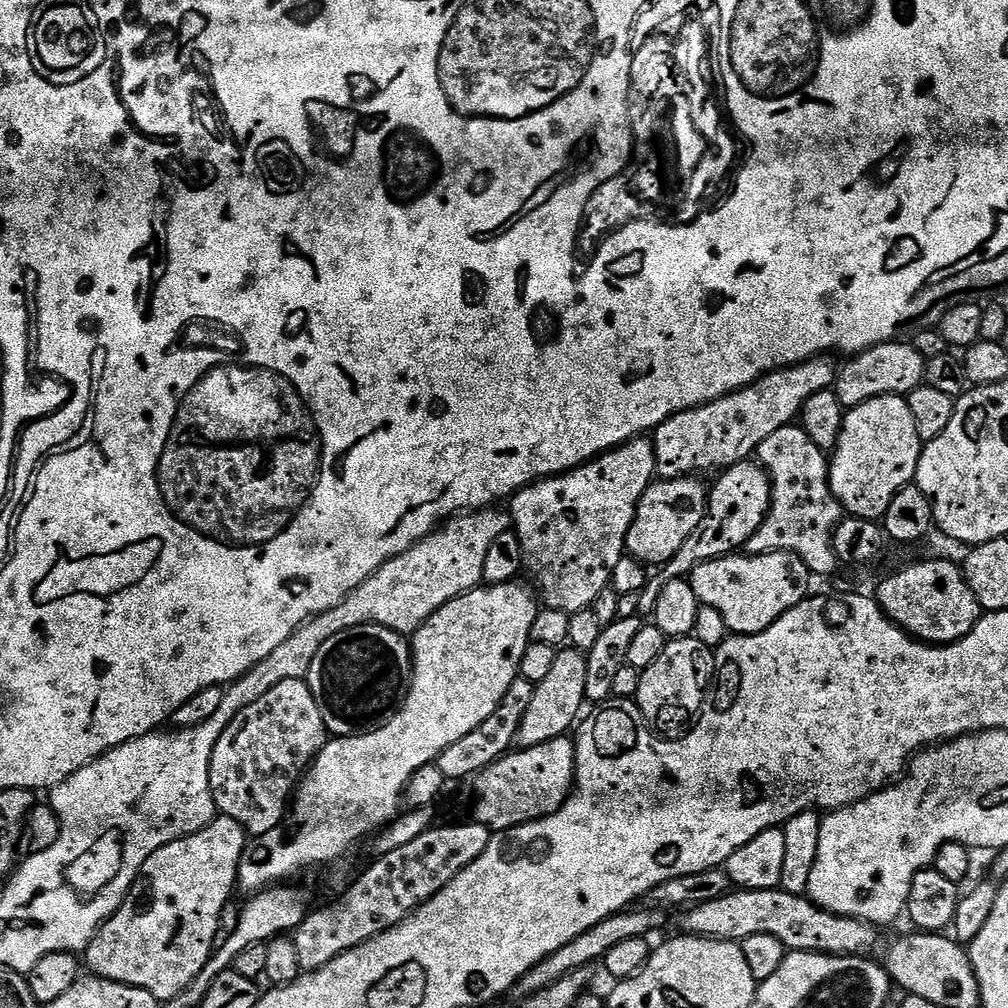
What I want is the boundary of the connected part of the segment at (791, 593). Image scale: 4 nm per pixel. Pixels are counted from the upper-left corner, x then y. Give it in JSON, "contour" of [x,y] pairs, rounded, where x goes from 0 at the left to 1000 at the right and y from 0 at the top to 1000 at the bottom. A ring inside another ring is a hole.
{"contour":[[[761,548],[751,552],[727,550],[708,554],[693,560],[685,574],[695,599],[708,601],[708,605],[720,613],[723,628],[731,631],[747,631],[760,625],[772,617],[776,609],[804,590],[802,563],[787,548]]]}

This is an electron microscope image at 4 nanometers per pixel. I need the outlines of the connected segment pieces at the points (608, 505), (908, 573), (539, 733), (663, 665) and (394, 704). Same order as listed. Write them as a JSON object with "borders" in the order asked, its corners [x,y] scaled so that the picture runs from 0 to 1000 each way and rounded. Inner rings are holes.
{"borders":[[[[632,435],[599,448],[589,456],[582,456],[580,460],[574,460],[564,468],[525,480],[507,493],[506,520],[514,530],[514,538],[518,542],[520,563],[532,574],[535,594],[543,602],[564,609],[586,604],[593,589],[604,582],[609,562],[613,562],[615,555],[621,551],[619,539],[625,518],[629,518],[633,498],[650,472],[651,451],[647,438]]],[[[917,556],[894,567],[885,567],[867,586],[867,593],[883,614],[919,639],[944,639],[972,616],[974,604],[960,580],[955,563],[944,556]]],[[[563,641],[553,646],[546,669],[542,669],[542,673],[538,673],[538,677],[534,677],[529,682],[526,700],[522,700],[518,720],[512,729],[513,743],[529,742],[538,736],[546,736],[550,732],[561,729],[564,725],[563,722],[566,723],[572,717],[576,709],[575,701],[580,701],[581,698],[579,689],[581,688],[582,656],[582,650],[572,643]]],[[[689,631],[664,634],[657,649],[653,649],[653,653],[649,653],[649,657],[645,657],[645,661],[635,668],[629,691],[635,707],[656,731],[680,730],[690,719],[700,701],[700,691],[707,682],[711,666],[709,646],[692,637]]],[[[356,619],[344,623],[331,629],[331,633],[323,633],[323,637],[315,641],[315,649],[312,649],[306,662],[304,678],[312,688],[312,696],[315,696],[319,716],[326,727],[333,732],[355,730],[376,718],[387,716],[387,712],[391,712],[401,699],[405,680],[409,678],[409,640],[398,628],[378,619]]]]}

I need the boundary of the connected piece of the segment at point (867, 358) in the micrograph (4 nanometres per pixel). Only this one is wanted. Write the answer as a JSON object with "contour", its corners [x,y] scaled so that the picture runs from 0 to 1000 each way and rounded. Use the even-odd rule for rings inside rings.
{"contour":[[[887,336],[880,341],[868,341],[858,349],[848,350],[838,365],[832,366],[827,388],[838,406],[849,405],[855,399],[872,393],[899,393],[918,378],[920,356],[904,340]]]}

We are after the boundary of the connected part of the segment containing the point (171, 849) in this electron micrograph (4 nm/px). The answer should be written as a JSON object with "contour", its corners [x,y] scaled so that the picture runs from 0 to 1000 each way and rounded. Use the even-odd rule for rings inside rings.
{"contour":[[[215,809],[200,823],[196,823],[192,827],[183,829],[179,833],[169,835],[165,839],[161,839],[157,843],[153,843],[153,847],[149,847],[149,851],[145,851],[145,855],[141,859],[141,863],[135,868],[135,873],[131,876],[131,882],[127,885],[127,889],[119,897],[119,902],[100,919],[95,925],[95,930],[91,932],[90,937],[85,941],[85,956],[92,960],[96,969],[112,972],[118,976],[128,976],[134,980],[141,982],[149,982],[149,986],[153,986],[156,994],[166,994],[184,984],[188,978],[188,974],[192,974],[192,970],[196,970],[196,966],[204,958],[204,954],[211,946],[210,936],[212,935],[212,927],[215,926],[217,908],[220,901],[231,892],[230,880],[233,882],[236,877],[238,868],[238,852],[242,846],[242,838],[244,836],[244,826],[240,818],[232,815],[232,812],[227,810]]]}

